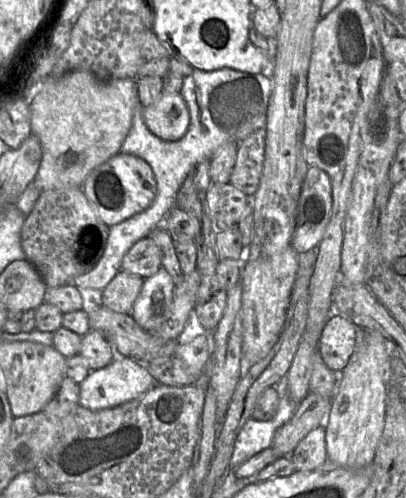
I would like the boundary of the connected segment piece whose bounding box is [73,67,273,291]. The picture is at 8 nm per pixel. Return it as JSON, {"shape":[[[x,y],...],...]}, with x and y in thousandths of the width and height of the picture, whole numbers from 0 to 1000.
{"shape":[[[478,135],[475,145],[453,155],[453,163],[451,163],[451,171],[448,177],[443,181],[443,189],[448,191],[448,195],[453,197],[463,219],[466,219],[466,227],[468,227],[468,251],[466,251],[466,259],[458,265],[458,269],[453,271],[451,277],[446,277],[443,281],[436,283],[404,283],[397,281],[394,277],[389,277],[384,271],[379,271],[360,253],[357,245],[355,245],[355,215],[350,213],[350,209],[345,207],[342,199],[340,199],[340,189],[337,189],[337,201],[335,201],[335,211],[333,211],[333,221],[330,221],[330,231],[328,231],[328,241],[325,241],[325,251],[323,257],[318,261],[315,271],[310,273],[300,295],[298,295],[298,305],[300,307],[310,307],[310,309],[325,309],[333,313],[340,313],[350,319],[355,319],[374,337],[374,343],[379,347],[384,365],[387,365],[387,392],[384,398],[377,406],[377,410],[362,418],[360,422],[286,450],[271,456],[271,464],[268,464],[268,474],[264,480],[264,488],[261,488],[261,496],[259,496],[259,504],[251,512],[251,516],[246,518],[244,526],[239,528],[239,532],[222,542],[219,546],[192,554],[180,570],[192,576],[195,580],[229,580],[229,582],[251,582],[259,578],[259,574],[264,574],[271,564],[286,554],[286,550],[298,542],[298,534],[300,534],[300,524],[303,518],[308,514],[308,510],[315,506],[315,502],[345,480],[367,474],[367,470],[372,468],[372,464],[399,452],[404,446],[404,438],[409,436],[411,428],[416,426],[416,422],[433,410],[433,392],[436,386],[441,382],[441,378],[446,376],[448,367],[453,365],[453,361],[461,357],[461,353],[468,349],[468,345],[480,337],[480,333],[485,329],[490,329],[493,325],[502,323],[502,321],[520,321],[520,317],[527,313],[530,305],[539,299],[539,295],[544,295],[549,289],[559,287],[559,285],[584,285],[591,287],[599,281],[603,281],[606,277],[611,277],[616,271],[621,271],[626,265],[631,265],[633,261],[643,259],[643,257],[653,257],[655,259],[655,249],[658,249],[658,227],[660,227],[660,207],[663,207],[663,199],[665,199],[665,191],[667,185],[672,181],[672,159],[665,159],[660,155],[655,155],[653,151],[643,149],[643,147],[633,147],[633,149],[623,149],[623,147],[608,147],[608,145],[599,145],[591,141],[581,141],[574,137],[544,137],[544,139],[534,139],[534,141],[522,141],[522,143],[505,143],[505,141],[495,141],[495,139],[485,139]]]}

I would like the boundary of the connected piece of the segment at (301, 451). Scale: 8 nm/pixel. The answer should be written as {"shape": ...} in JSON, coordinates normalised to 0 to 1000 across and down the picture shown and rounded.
{"shape":[[[781,855],[766,863],[714,912],[727,946],[773,946],[805,926],[803,861]]]}

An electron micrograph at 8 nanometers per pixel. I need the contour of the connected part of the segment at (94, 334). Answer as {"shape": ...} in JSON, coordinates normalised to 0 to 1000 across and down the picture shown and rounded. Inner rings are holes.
{"shape":[[[227,663],[200,681],[200,713],[224,745],[266,735],[288,715],[261,673],[244,663]]]}

